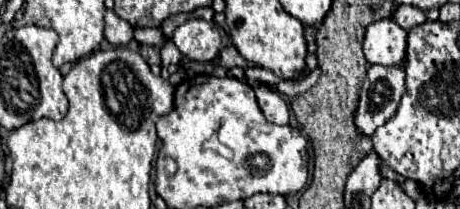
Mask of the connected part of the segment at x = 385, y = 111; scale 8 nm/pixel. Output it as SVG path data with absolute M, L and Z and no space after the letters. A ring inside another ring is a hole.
M371 65L361 89L361 101L355 113L355 125L359 133L373 135L379 125L383 125L391 115L405 91L405 71L403 67Z

